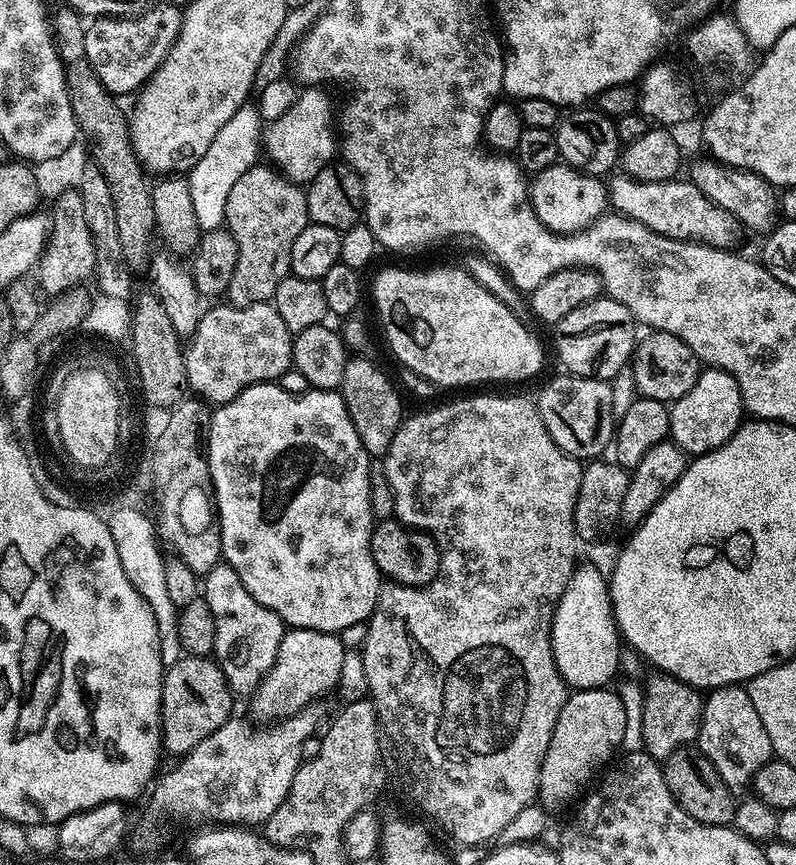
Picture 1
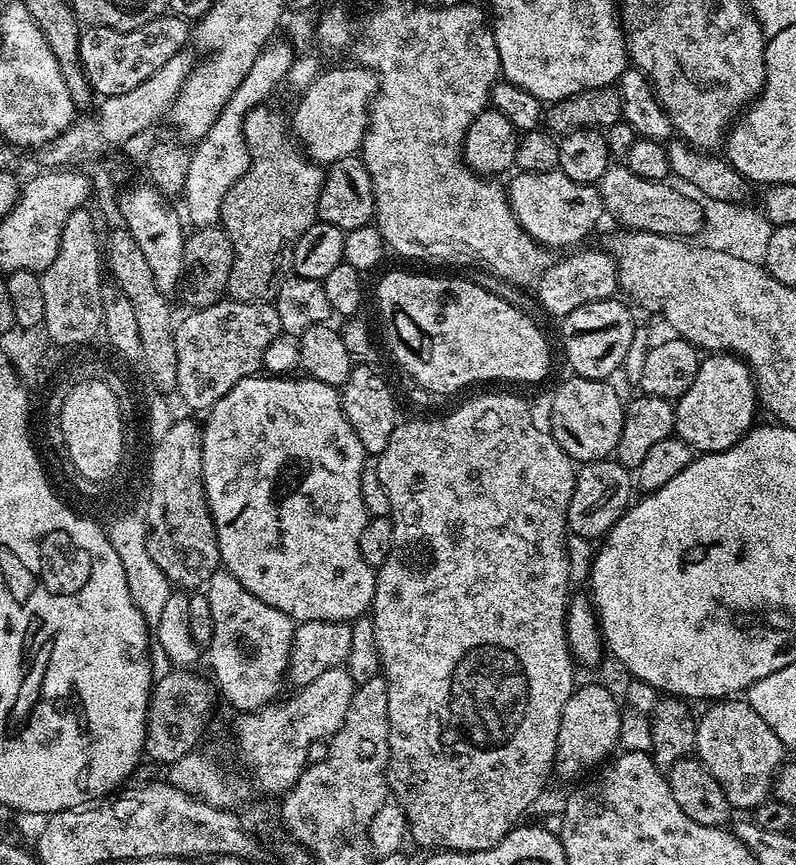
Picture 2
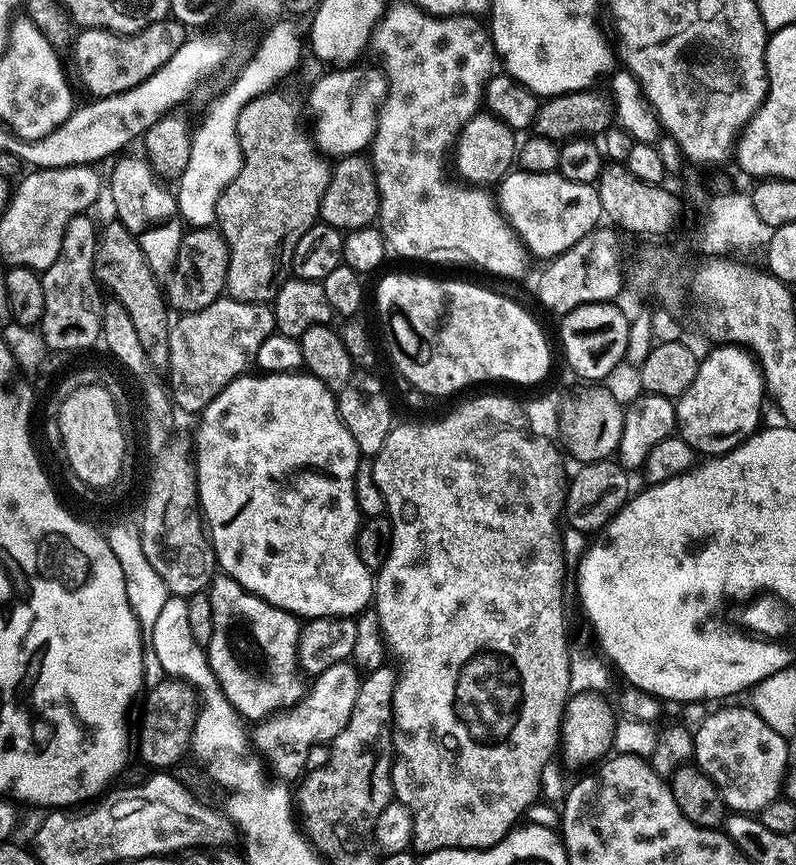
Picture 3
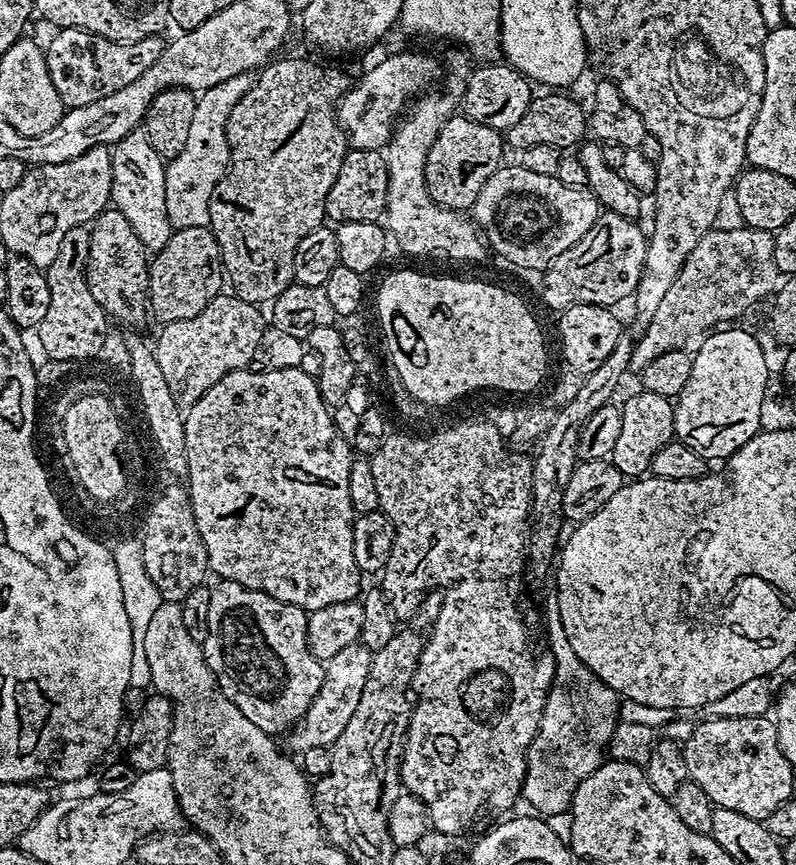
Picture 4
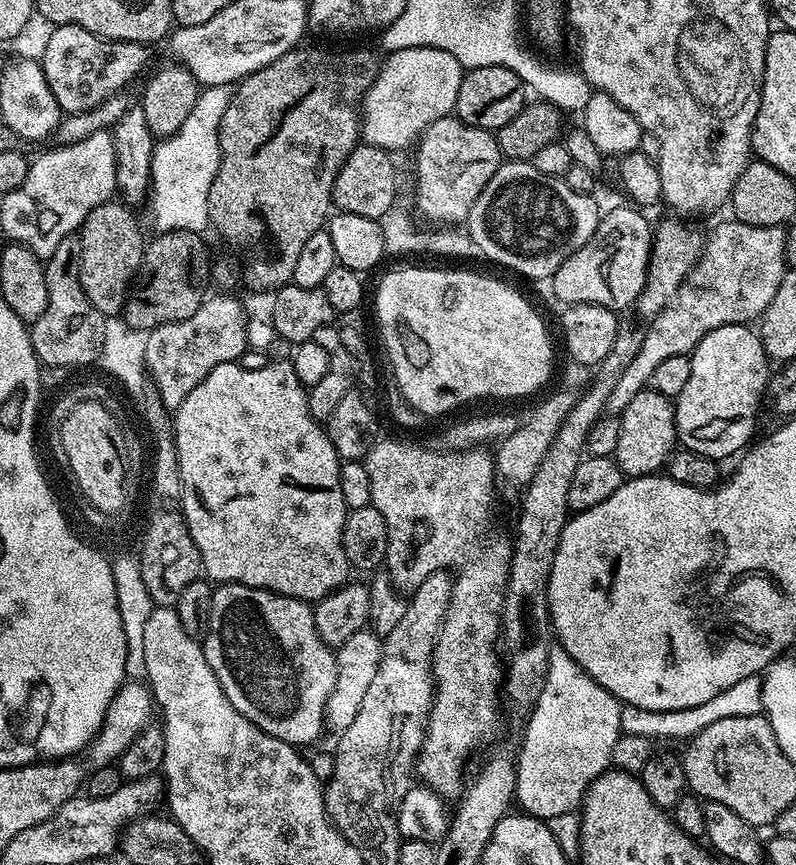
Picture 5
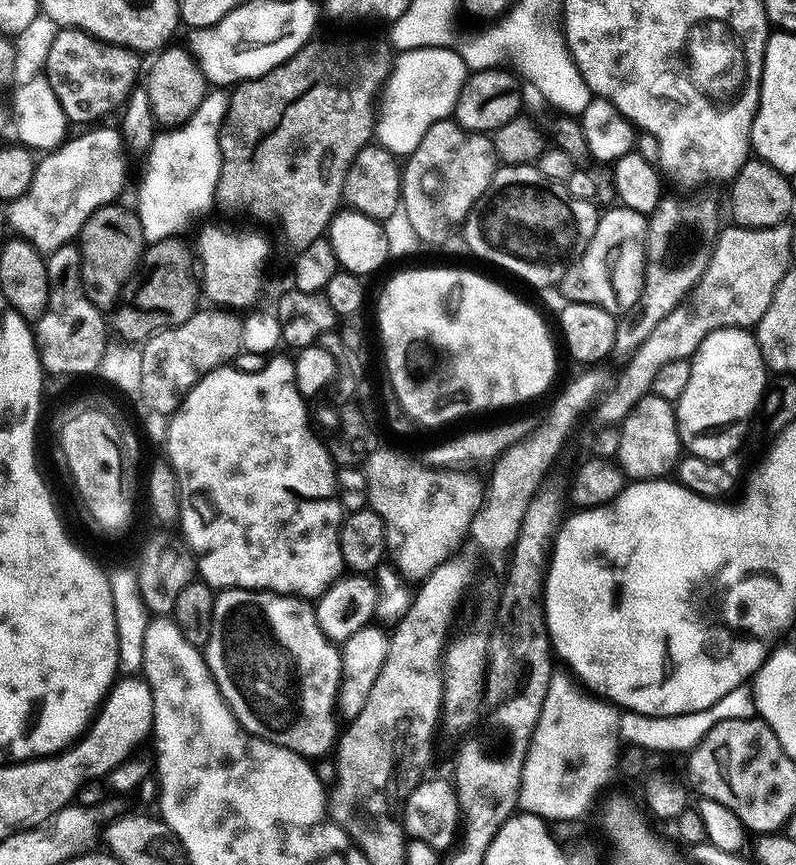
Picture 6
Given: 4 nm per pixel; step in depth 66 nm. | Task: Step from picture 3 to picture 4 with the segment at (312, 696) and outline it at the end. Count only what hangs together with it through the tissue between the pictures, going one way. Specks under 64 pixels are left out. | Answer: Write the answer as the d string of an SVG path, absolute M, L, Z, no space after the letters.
M359 642L345 646L338 650L334 658L326 661L324 681L310 704L310 710L306 712L300 723L287 733L286 740L296 754L304 753L311 747L329 747L336 741L338 734L346 730L354 710L358 710L358 702L362 698L362 689L366 687L366 678L370 674L370 662L372 651Z

